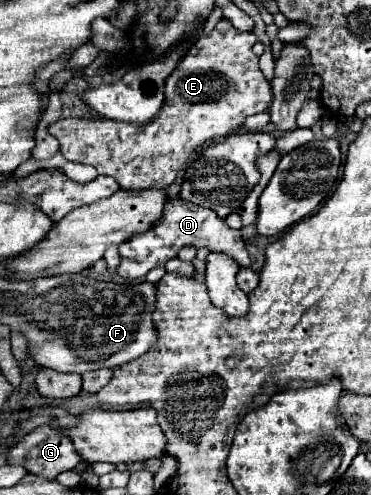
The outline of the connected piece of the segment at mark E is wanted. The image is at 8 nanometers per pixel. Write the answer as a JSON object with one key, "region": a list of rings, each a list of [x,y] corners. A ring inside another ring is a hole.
{"region":[[[222,17],[214,31],[206,37],[200,37],[188,53],[182,57],[178,67],[166,79],[166,97],[164,105],[154,119],[146,125],[130,125],[108,119],[58,119],[48,127],[48,133],[60,141],[60,153],[72,163],[84,163],[98,169],[100,175],[110,175],[118,181],[122,189],[166,189],[174,183],[180,167],[196,153],[200,147],[220,141],[236,133],[244,119],[256,113],[264,113],[270,107],[270,83],[258,67],[258,55],[252,51],[256,43],[254,33],[238,31],[230,19]]]}

